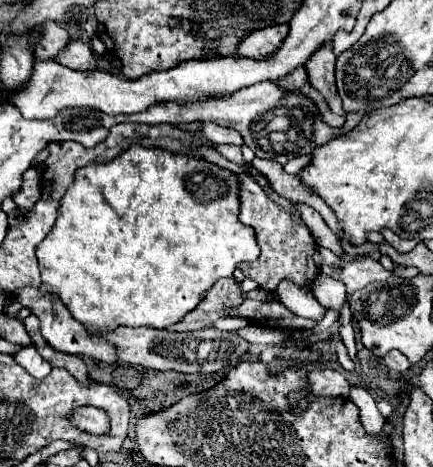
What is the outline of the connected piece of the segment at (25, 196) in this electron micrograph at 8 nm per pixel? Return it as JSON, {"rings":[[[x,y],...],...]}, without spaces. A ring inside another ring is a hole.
{"rings":[[[27,169],[25,177],[23,177],[23,187],[21,191],[13,197],[13,201],[17,203],[19,211],[23,215],[29,215],[29,211],[33,209],[35,201],[39,201],[41,197],[41,175],[37,173],[37,169]]]}

